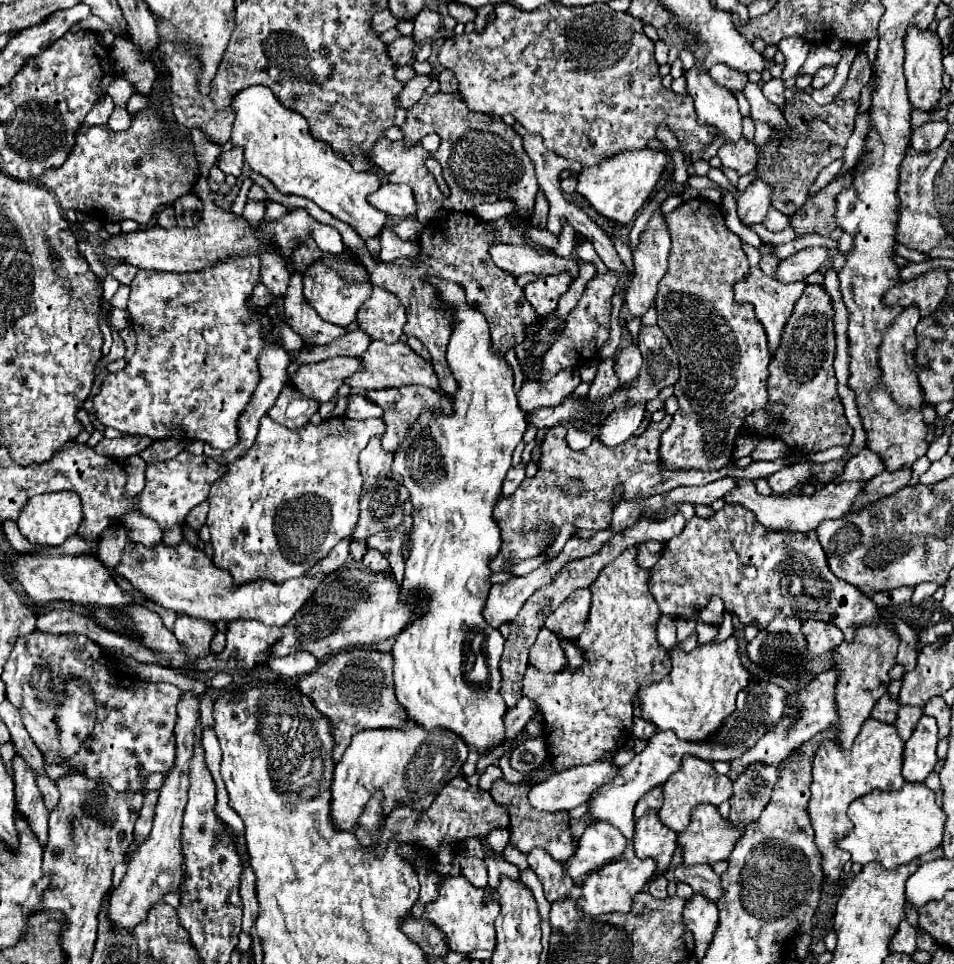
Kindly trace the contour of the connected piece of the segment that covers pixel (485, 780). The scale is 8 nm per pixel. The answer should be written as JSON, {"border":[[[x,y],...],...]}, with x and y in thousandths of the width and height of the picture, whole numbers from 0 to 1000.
{"border":[[[514,794],[509,797],[508,801],[503,804],[501,816],[508,821],[514,821],[517,812],[521,809],[521,807],[525,807],[526,805],[527,802],[524,796]]]}

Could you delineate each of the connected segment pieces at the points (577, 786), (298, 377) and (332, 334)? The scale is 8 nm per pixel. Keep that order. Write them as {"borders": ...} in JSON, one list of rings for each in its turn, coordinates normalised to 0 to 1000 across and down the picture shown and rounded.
{"borders":[[[[625,789],[618,794],[606,794],[587,802],[577,804],[574,808],[558,814],[558,821],[553,825],[558,837],[566,841],[600,841],[606,835],[621,829],[621,825],[635,812],[642,812],[642,808],[648,804],[650,796],[646,796],[642,789]]],[[[348,370],[335,377],[317,379],[304,395],[317,410],[342,418],[354,408],[354,401],[375,385],[379,385],[377,370]]],[[[308,283],[304,287],[304,298],[300,302],[298,310],[298,325],[300,325],[300,335],[306,337],[306,341],[317,348],[319,356],[327,358],[344,358],[356,348],[363,345],[361,339],[348,337],[335,331],[327,318],[323,318],[323,312],[317,306],[317,283]]]]}

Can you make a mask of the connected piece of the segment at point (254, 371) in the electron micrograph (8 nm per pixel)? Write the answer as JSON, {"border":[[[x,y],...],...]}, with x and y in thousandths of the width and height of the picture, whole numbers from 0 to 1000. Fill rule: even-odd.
{"border":[[[239,269],[235,273],[229,273],[226,277],[218,279],[218,281],[208,281],[208,283],[172,283],[172,281],[151,281],[145,279],[140,291],[136,294],[138,304],[136,304],[136,312],[134,312],[134,325],[138,329],[138,341],[145,350],[143,356],[143,366],[136,372],[136,377],[132,379],[132,383],[113,389],[107,399],[105,406],[101,408],[101,412],[96,414],[99,426],[101,426],[101,435],[107,441],[115,441],[119,445],[124,445],[130,451],[147,451],[147,453],[159,453],[159,455],[193,455],[193,457],[216,457],[218,462],[226,464],[226,466],[243,466],[252,460],[252,451],[249,451],[249,435],[252,430],[258,426],[270,395],[273,395],[273,385],[270,385],[270,368],[277,364],[277,356],[279,356],[279,348],[275,343],[275,325],[273,323],[264,323],[260,318],[262,306],[266,302],[266,298],[273,294],[273,269]]]}

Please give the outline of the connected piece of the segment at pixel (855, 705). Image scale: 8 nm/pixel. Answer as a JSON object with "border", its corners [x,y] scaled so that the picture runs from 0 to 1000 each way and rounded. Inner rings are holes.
{"border":[[[906,650],[897,667],[885,665],[881,671],[876,671],[874,692],[881,692],[881,713],[876,713],[876,729],[881,729],[881,746],[868,758],[864,758],[864,765],[878,762],[885,775],[893,775],[904,750],[912,744],[918,727],[931,715],[931,696],[939,690],[939,671],[939,659],[935,659],[931,650]]]}

